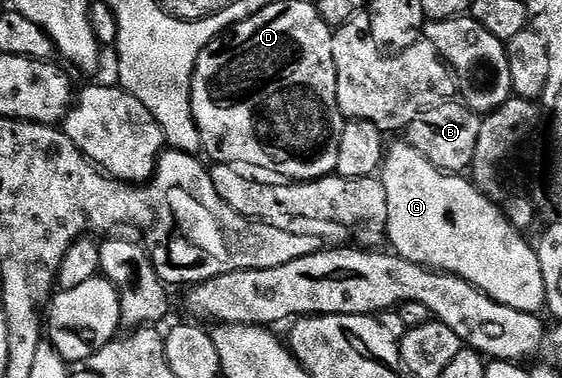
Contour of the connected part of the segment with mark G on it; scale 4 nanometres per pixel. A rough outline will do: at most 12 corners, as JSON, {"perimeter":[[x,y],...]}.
{"perimeter":[[385,151],[386,238],[538,314],[538,251],[469,177]]}

